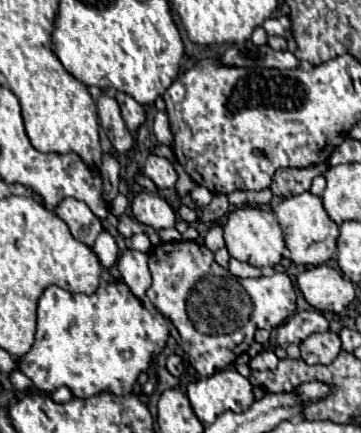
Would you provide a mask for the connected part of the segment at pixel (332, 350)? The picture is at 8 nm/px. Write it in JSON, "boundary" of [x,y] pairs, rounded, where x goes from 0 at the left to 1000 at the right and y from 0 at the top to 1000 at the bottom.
{"boundary":[[[922,762],[861,771],[834,790],[834,827],[850,841],[917,841],[945,813],[939,771]]]}

